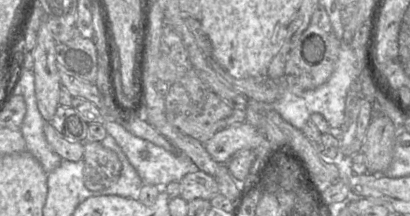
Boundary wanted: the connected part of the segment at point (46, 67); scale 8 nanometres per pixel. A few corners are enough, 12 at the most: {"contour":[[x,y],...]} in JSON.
{"contour":[[45,17],[33,50],[37,107],[46,122],[61,91],[55,46]]}

